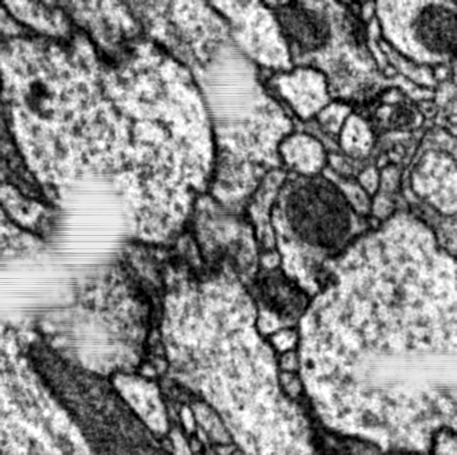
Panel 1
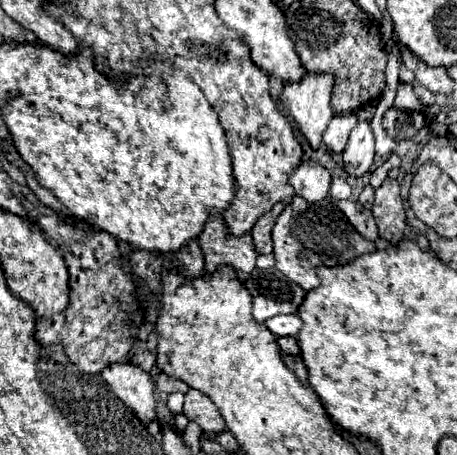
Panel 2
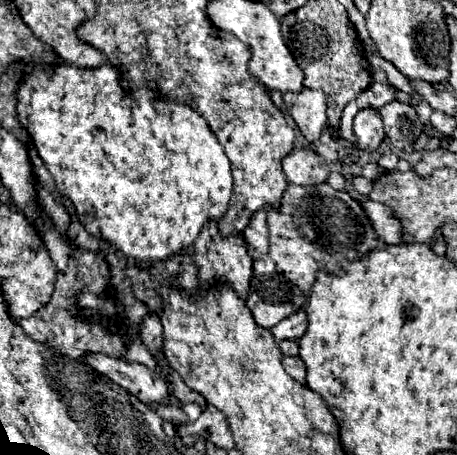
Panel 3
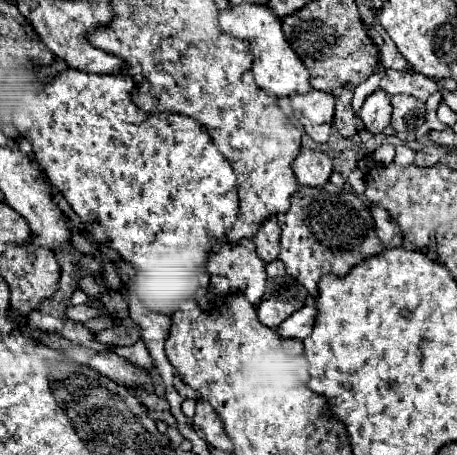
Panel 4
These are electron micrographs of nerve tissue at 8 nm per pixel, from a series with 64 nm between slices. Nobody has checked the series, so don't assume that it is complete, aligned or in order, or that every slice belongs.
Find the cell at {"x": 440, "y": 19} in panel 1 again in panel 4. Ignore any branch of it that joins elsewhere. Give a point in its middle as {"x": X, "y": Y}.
{"x": 429, "y": 35}

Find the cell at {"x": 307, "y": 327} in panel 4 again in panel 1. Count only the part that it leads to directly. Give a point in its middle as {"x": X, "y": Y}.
{"x": 285, "y": 341}

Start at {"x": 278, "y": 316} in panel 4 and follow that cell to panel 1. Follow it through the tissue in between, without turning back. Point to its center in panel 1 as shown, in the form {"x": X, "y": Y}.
{"x": 281, "y": 308}

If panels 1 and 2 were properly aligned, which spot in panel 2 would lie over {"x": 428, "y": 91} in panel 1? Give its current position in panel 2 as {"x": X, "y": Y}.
{"x": 435, "y": 93}

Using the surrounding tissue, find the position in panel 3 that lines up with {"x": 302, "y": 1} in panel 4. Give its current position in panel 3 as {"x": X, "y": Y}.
{"x": 299, "y": 3}

